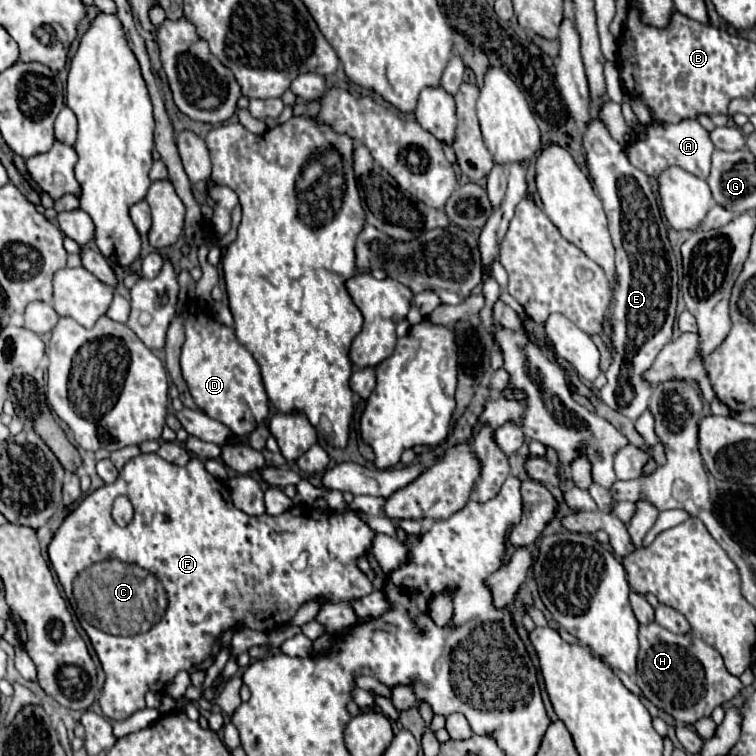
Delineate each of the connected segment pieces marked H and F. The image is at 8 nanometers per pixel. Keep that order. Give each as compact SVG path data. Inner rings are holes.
M657 623L639 627L639 655L635 683L643 695L669 713L677 723L693 725L701 717L709 717L719 705L727 705L745 687L739 677L725 669L725 663L711 645L693 635L675 635Z
M149 453L149 455L133 457L133 459L123 467L123 471L119 473L119 477L117 477L115 483L111 483L111 485L103 485L103 487L91 491L91 493L89 493L89 495L87 495L87 497L85 497L85 499L83 499L83 501L81 501L81 503L67 515L67 517L65 517L65 521L63 521L61 527L57 529L53 541L49 543L47 553L49 553L49 561L51 561L51 565L53 565L57 578L70 603L75 603L75 597L73 597L72 591L75 575L77 575L79 571L85 571L83 569L89 567L91 563L107 561L107 559L121 559L121 561L125 561L125 563L135 563L135 565L139 565L139 567L143 567L143 569L155 573L157 579L163 583L167 595L169 595L169 607L167 607L163 619L161 619L157 625L153 625L149 631L145 631L145 635L141 635L144 633L137 633L137 635L121 635L123 637L115 637L120 635L107 635L107 633L103 633L103 631L91 627L83 617L79 617L77 603L75 603L79 622L85 630L85 633L89 635L89 641L91 641L91 645L93 645L93 649L95 649L95 653L97 653L97 657L99 657L99 661L101 661L101 667L103 667L103 671L105 671L105 683L103 683L101 693L97 695L99 707L101 707L101 711L103 711L103 715L105 715L107 719L111 719L111 721L121 721L121 719L131 717L135 711L145 709L145 693L147 693L147 691L151 691L151 689L155 689L155 691L163 691L163 689L173 681L173 677L175 677L181 669L187 671L187 669L191 669L193 665L197 665L197 663L201 663L203 659L208 658L212 654L214 643L219 641L223 631L225 631L227 627L233 627L233 625L235 625L235 627L245 625L245 627L249 627L249 629L257 629L257 631L271 631L271 629L275 629L275 627L285 625L285 623L287 623L287 621L289 621L289 619L291 619L291 617L293 617L305 603L307 603L307 601L319 601L319 603L321 603L321 609L319 609L315 621L321 623L321 625L325 627L325 631L331 633L331 635L345 633L351 625L357 623L355 611L351 609L351 601L357 601L359 597L365 597L365 595L371 593L371 583L369 583L367 575L363 575L363 571L357 567L357 559L363 557L363 555L367 555L367 553L371 551L371 547L373 547L373 539L375 539L375 531L373 531L373 529L359 517L357 511L347 511L347 513L335 513L335 511L329 511L329 513L325 515L325 511L317 511L317 509L313 509L313 507L307 509L307 507L297 507L297 505L295 505L295 507L287 509L287 513L281 513L281 515L277 515L277 517L269 517L269 515L251 517L251 515L245 515L243 511L239 511L239 509L233 505L231 495L229 495L229 489L227 489L221 481L217 481L213 475L209 475L209 473L205 471L205 465L203 465L201 459L193 457L185 467L179 467L179 465L173 465L173 463L161 459L161 457L155 455L155 453ZM117 495L127 495L129 501L133 503L133 509L135 509L135 517L133 517L133 521L131 521L127 527L117 527L117 525L113 523L113 519L111 519L111 505L113 505L113 501L115 501ZM303 549L309 551L309 563L307 563L305 571L299 573L299 571L295 571L295 569L291 567L291 561L293 561Z

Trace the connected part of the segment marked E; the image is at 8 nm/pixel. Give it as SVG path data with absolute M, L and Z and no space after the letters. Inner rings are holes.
M593 115L591 121L583 129L583 147L587 151L589 177L593 181L595 193L603 201L603 207L605 207L605 213L609 219L609 231L611 231L613 245L617 251L615 263L617 263L617 273L619 273L619 285L613 293L613 307L611 307L611 311L613 311L611 343L615 347L615 353L613 353L613 363L611 363L609 371L605 373L607 385L601 389L601 399L611 409L617 409L619 413L623 413L625 417L635 421L647 409L649 397L651 397L651 387L641 379L641 373L651 367L657 353L671 341L675 307L677 307L677 293L679 293L677 259L675 259L673 247L669 243L667 227L663 223L663 217L661 217L661 211L657 205L657 197L655 197L655 191L653 191L649 177L643 171L635 169L627 161L625 147L609 135L607 125L597 115Z

